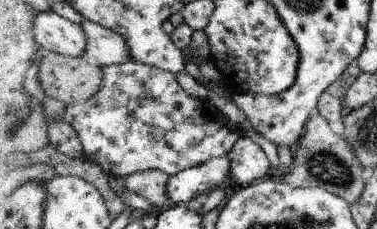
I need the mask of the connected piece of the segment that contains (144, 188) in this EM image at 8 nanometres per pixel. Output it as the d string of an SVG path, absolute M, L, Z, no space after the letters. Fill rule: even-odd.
M147 170L127 177L126 186L147 198L158 211L162 211L174 204L168 192L171 180L172 177L163 170Z

